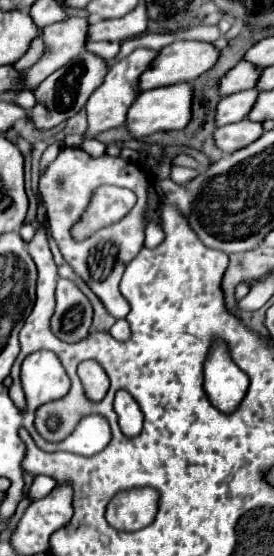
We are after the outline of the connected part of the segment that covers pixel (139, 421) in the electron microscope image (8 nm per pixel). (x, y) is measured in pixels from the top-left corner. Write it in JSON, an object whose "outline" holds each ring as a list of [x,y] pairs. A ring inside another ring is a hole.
{"outline":[[[125,390],[117,392],[115,398],[115,412],[119,416],[119,428],[125,436],[137,436],[141,432],[143,426],[143,412],[141,408],[135,404],[133,396]]]}

